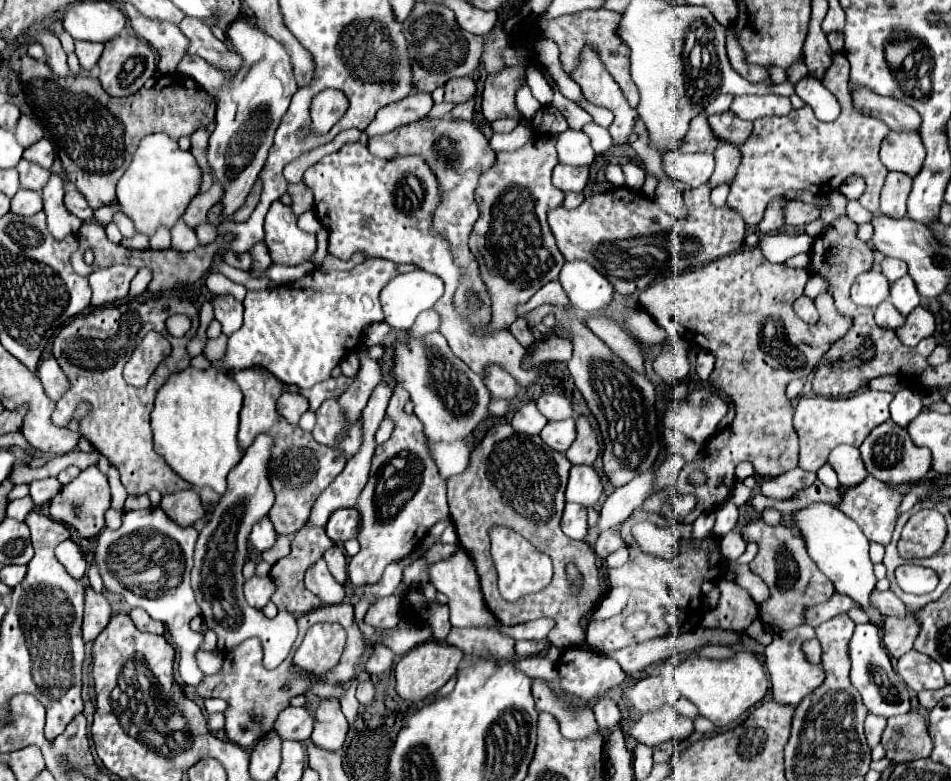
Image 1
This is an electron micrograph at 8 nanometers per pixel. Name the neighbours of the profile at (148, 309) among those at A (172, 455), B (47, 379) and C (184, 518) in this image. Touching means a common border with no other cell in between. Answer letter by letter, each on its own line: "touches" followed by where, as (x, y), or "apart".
A: touches (152, 433)
B: touches (65, 374)
C: touches (177, 491)

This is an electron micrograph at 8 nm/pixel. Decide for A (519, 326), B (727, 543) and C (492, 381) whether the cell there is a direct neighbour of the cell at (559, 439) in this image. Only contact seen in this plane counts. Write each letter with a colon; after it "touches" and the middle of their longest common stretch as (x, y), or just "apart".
A: apart
B: apart
C: apart

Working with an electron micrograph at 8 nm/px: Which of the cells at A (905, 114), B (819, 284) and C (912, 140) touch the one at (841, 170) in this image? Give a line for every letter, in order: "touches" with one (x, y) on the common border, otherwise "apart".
A: touches (869, 113)
B: apart
C: touches (879, 153)

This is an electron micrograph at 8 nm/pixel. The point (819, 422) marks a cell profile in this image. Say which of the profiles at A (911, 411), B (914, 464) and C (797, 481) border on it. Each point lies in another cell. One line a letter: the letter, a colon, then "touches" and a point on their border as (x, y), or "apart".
A: touches (889, 407)
B: touches (872, 429)
C: touches (806, 470)

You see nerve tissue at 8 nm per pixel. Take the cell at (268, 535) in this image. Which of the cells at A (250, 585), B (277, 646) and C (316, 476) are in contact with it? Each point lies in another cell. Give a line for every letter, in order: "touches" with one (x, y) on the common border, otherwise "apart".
A: apart
B: touches (252, 528)
C: touches (272, 525)

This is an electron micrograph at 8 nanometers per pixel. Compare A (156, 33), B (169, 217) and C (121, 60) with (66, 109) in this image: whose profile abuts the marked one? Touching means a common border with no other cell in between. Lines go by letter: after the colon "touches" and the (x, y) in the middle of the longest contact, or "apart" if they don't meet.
A: touches (167, 73)
B: touches (136, 150)
C: touches (113, 95)

